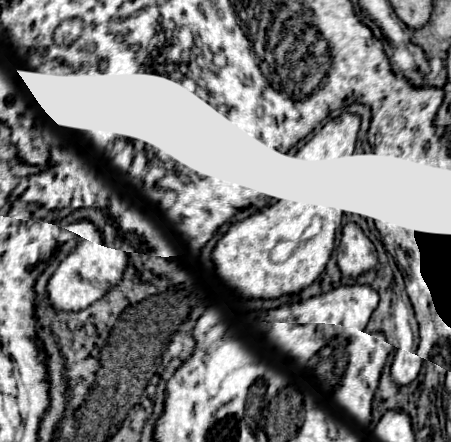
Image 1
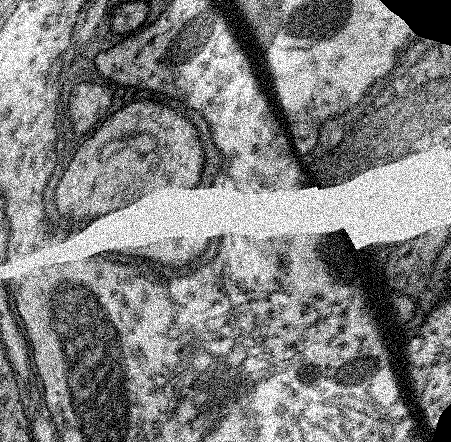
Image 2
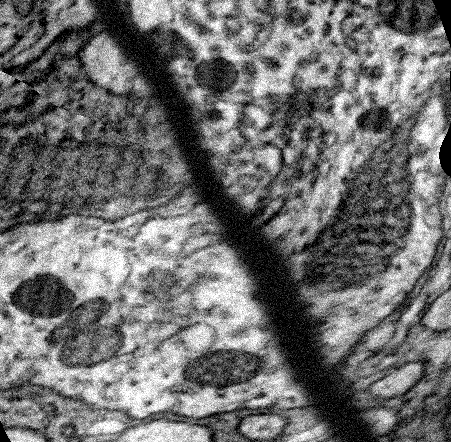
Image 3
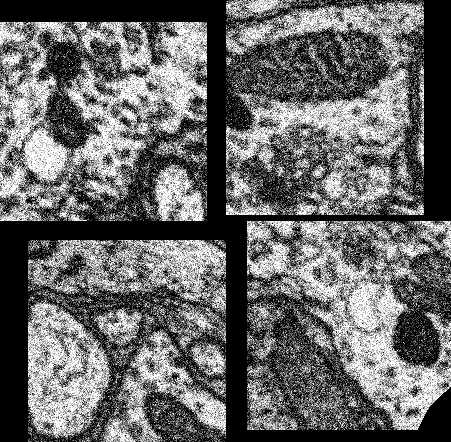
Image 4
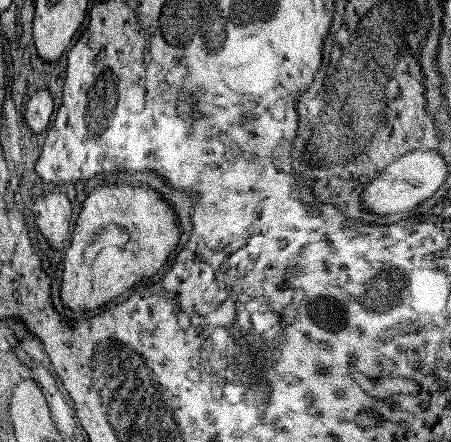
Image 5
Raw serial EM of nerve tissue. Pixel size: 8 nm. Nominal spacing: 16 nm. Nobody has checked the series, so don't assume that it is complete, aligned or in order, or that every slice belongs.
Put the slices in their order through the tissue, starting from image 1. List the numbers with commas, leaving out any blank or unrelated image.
1, 2, 5, 3, 4

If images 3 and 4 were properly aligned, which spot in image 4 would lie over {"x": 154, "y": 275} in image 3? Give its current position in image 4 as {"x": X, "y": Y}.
{"x": 353, "y": 258}

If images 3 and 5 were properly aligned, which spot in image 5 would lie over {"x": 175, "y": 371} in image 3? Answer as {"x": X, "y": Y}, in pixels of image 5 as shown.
{"x": 118, "y": 62}

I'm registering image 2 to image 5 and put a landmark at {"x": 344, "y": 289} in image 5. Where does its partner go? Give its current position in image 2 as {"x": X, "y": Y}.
{"x": 330, "y": 361}

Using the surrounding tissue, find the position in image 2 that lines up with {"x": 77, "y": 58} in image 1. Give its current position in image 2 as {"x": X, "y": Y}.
{"x": 295, "y": 429}

